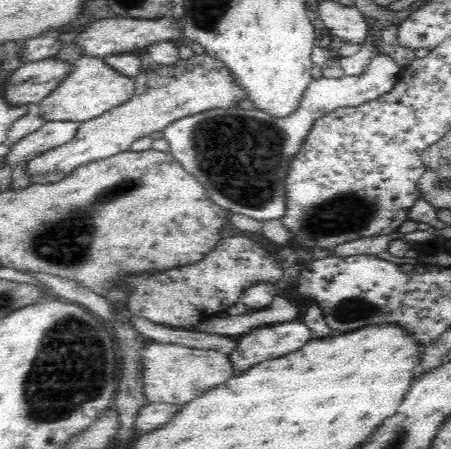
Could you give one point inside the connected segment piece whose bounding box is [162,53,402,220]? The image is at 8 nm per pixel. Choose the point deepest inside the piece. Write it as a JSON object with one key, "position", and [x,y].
{"position":[241,157]}

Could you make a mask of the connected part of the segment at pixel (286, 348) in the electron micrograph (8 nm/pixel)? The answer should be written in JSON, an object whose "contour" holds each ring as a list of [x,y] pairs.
{"contour":[[[304,322],[272,323],[238,336],[236,348],[228,355],[235,370],[243,372],[259,362],[294,352],[310,339],[310,328]]]}

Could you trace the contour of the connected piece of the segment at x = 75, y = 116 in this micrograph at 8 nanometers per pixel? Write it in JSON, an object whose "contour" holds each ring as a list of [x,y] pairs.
{"contour":[[[84,55],[74,62],[74,70],[40,102],[31,104],[28,113],[46,121],[87,121],[124,104],[135,93],[135,79],[113,70],[103,57]]]}

